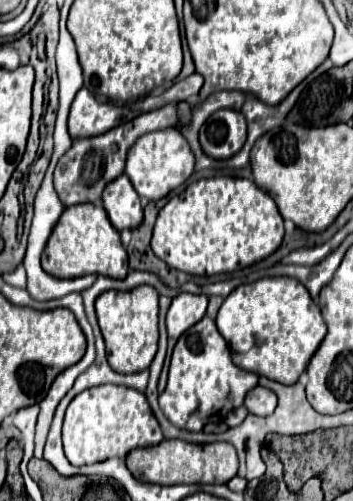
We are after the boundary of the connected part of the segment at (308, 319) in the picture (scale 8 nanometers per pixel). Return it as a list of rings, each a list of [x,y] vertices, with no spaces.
[[[264,277],[236,287],[224,299],[216,325],[230,345],[232,361],[238,367],[284,385],[298,381],[326,335],[326,323],[318,305],[310,299],[306,287],[290,277]]]

